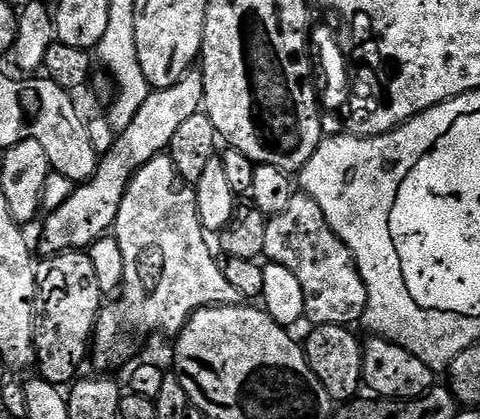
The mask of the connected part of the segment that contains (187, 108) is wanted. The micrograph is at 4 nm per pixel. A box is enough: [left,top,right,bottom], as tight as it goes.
[41,69,205,255]

